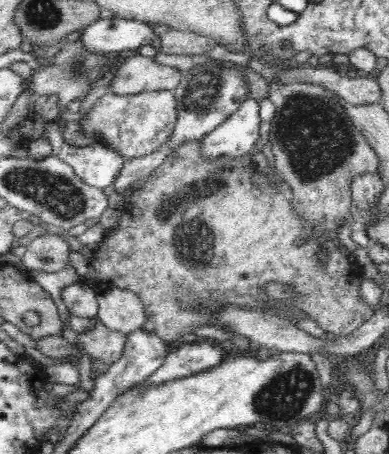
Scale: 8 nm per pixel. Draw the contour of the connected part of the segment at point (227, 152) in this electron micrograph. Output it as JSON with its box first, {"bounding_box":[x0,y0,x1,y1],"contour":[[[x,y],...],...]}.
{"bounding_box":[202,94,262,159],"contour":[[[246,94],[238,111],[202,139],[202,155],[206,159],[239,158],[251,155],[262,130],[258,101]]]}

